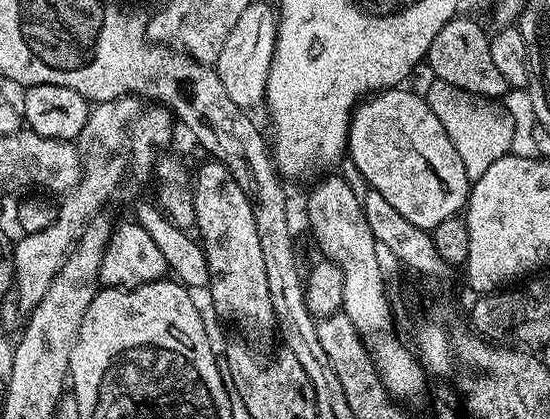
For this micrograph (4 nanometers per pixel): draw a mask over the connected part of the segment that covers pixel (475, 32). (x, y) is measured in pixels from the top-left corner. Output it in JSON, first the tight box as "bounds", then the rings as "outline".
{"bounds":[426,16,510,98],"outline":[[[457,16],[442,24],[442,32],[434,36],[428,49],[426,66],[432,69],[432,78],[450,84],[469,96],[481,94],[484,98],[500,98],[510,90],[508,81],[498,72],[490,57],[490,34],[472,18]]]}

